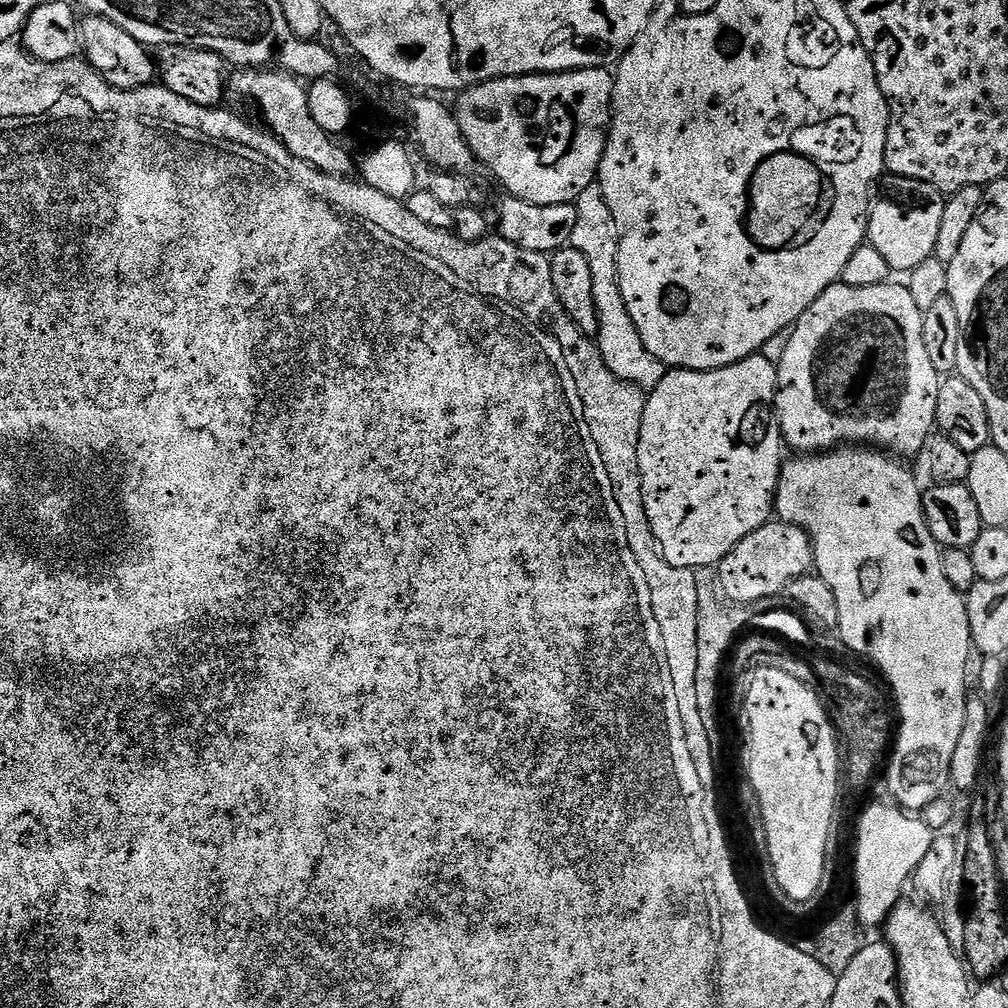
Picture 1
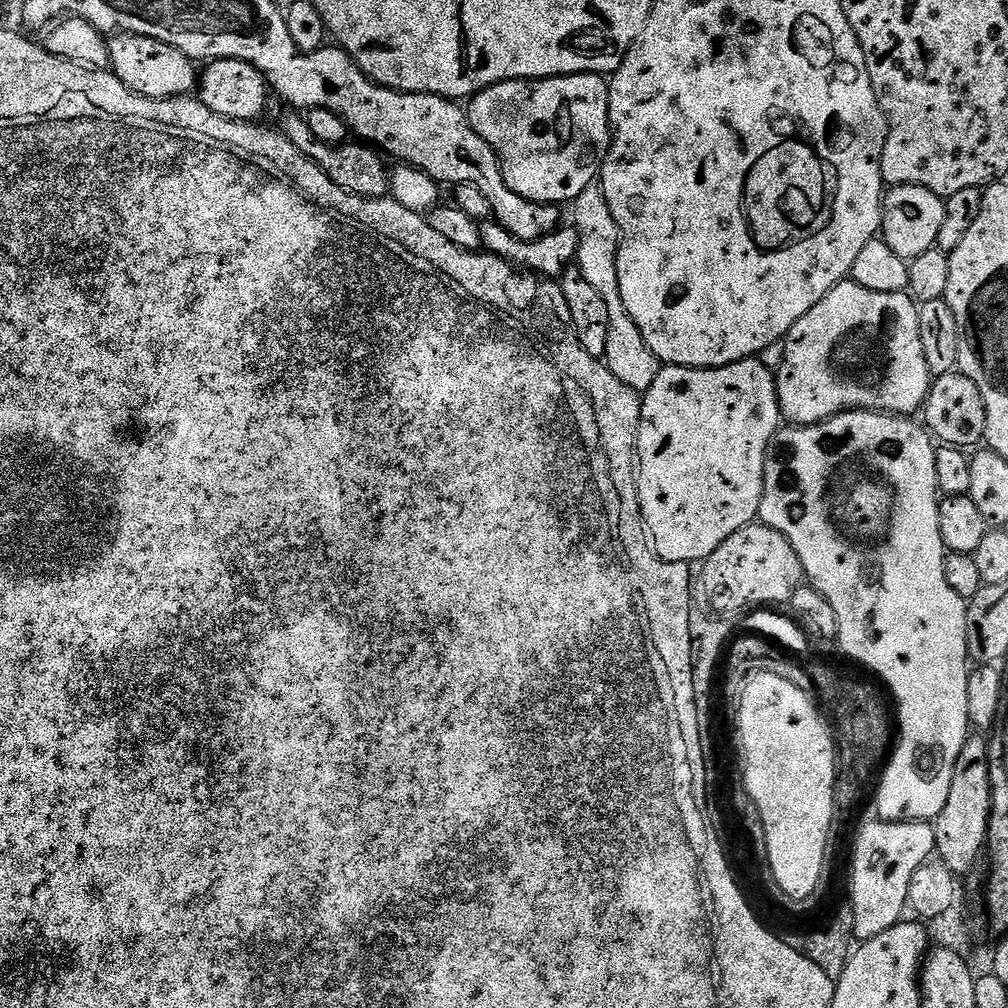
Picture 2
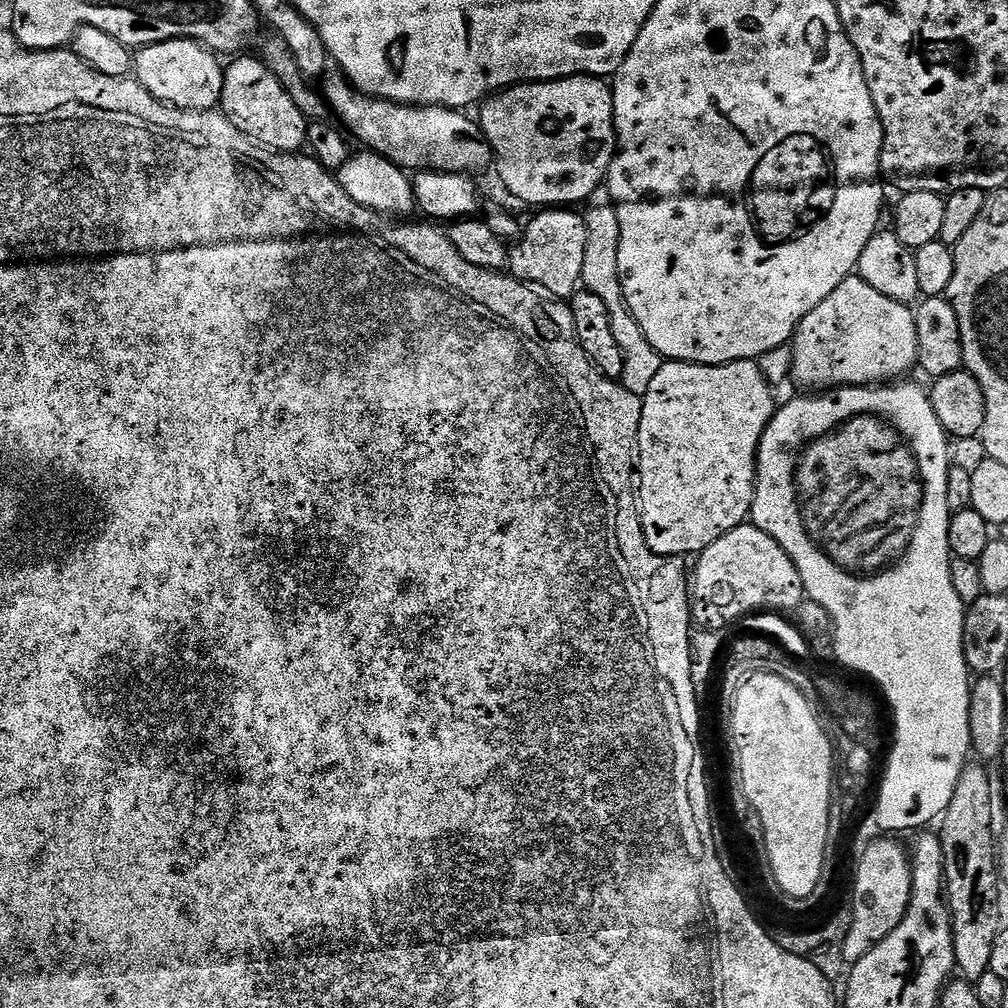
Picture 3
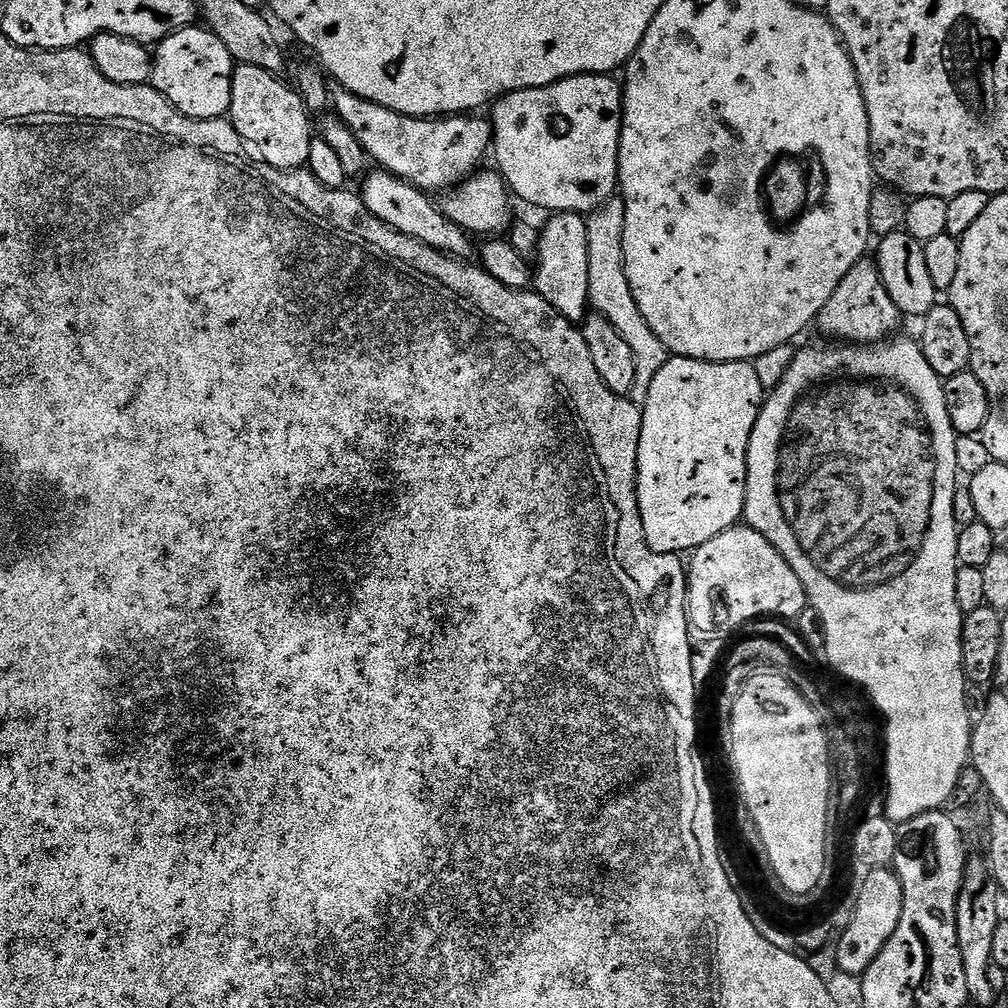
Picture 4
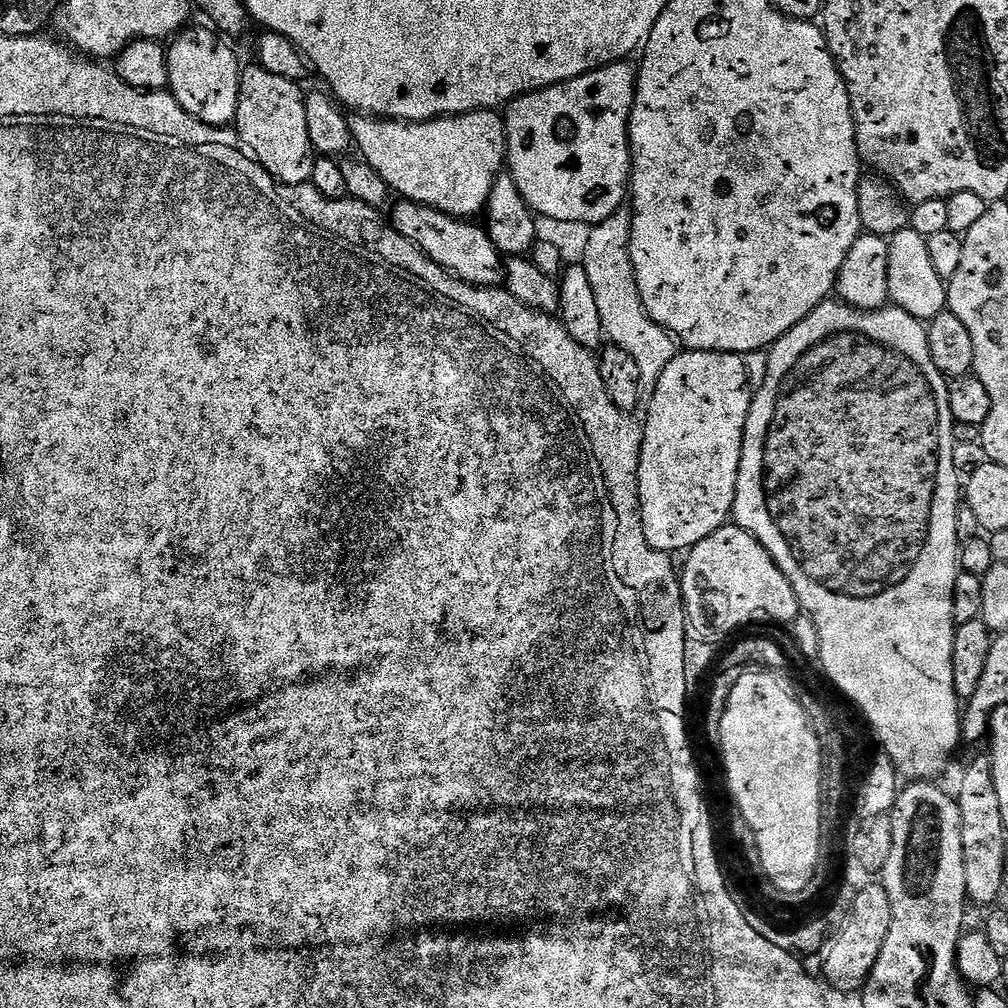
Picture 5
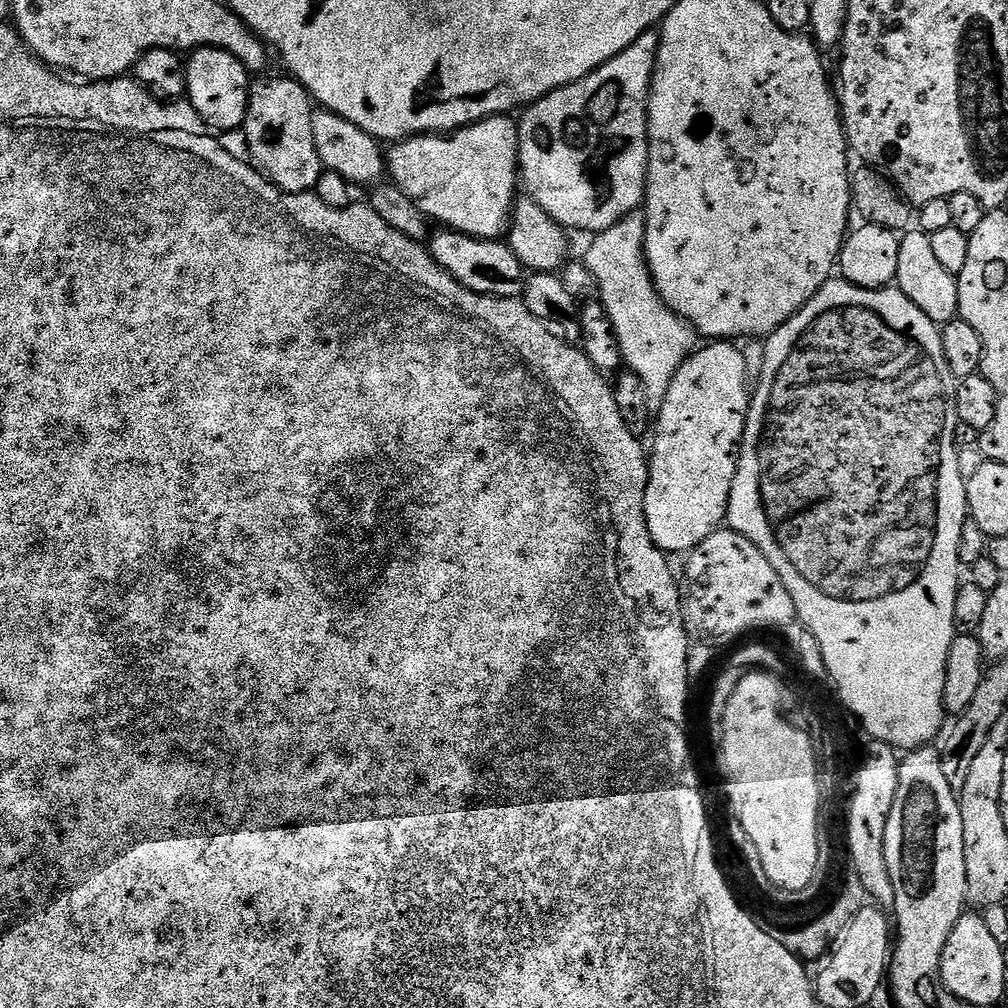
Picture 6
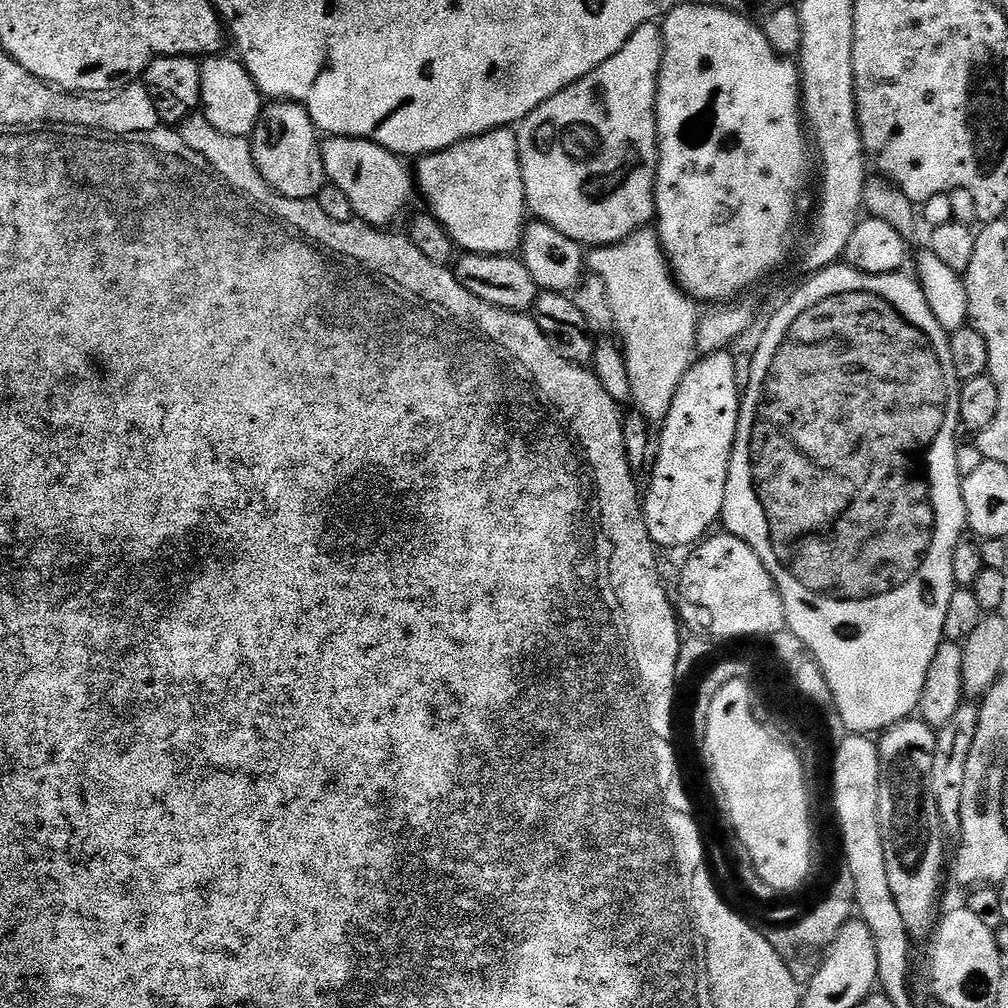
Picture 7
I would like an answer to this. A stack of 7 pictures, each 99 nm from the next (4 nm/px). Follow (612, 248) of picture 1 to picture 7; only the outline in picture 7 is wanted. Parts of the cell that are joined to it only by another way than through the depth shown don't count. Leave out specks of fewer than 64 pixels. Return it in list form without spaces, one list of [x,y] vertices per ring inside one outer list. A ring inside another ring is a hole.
[[[655,227],[640,228],[616,244],[593,247],[587,253],[586,264],[606,284],[607,297],[613,310],[614,332],[615,335],[620,335],[618,340],[622,345],[626,370],[629,371],[631,403],[635,411],[647,418],[649,425],[663,425],[664,419],[670,414],[670,406],[682,378],[692,369],[698,356],[696,340],[698,341],[701,313],[696,312],[697,301],[686,295],[677,284]]]

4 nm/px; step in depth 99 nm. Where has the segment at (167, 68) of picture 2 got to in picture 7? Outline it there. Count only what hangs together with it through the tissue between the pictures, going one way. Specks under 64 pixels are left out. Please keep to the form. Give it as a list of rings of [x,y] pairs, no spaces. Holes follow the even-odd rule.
[[[212,54],[200,66],[200,108],[213,133],[251,137],[266,100],[235,55]]]

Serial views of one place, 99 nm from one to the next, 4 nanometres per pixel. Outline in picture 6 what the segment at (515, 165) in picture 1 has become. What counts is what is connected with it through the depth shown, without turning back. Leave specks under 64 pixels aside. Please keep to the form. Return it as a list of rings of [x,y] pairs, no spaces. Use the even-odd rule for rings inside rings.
[[[653,30],[642,34],[642,38],[638,38],[638,42],[634,42],[626,50],[622,50],[622,54],[618,54],[610,62],[603,64],[598,70],[594,70],[590,74],[586,74],[586,78],[578,78],[578,82],[573,84],[567,84],[562,86],[558,90],[554,90],[550,94],[546,94],[542,99],[537,100],[535,104],[531,105],[523,113],[524,117],[519,117],[518,127],[520,129],[520,162],[518,165],[518,176],[522,181],[522,188],[527,195],[534,198],[534,202],[538,202],[538,206],[542,206],[542,210],[546,210],[546,214],[550,214],[550,218],[554,218],[557,224],[565,230],[571,230],[571,228],[577,228],[580,232],[588,232],[587,234],[595,234],[606,230],[610,226],[614,226],[614,222],[618,222],[626,214],[637,211],[644,203],[644,187],[648,185],[648,93],[652,91],[652,71],[656,65],[656,55],[658,54],[658,46],[660,45],[660,33],[659,31]]]

